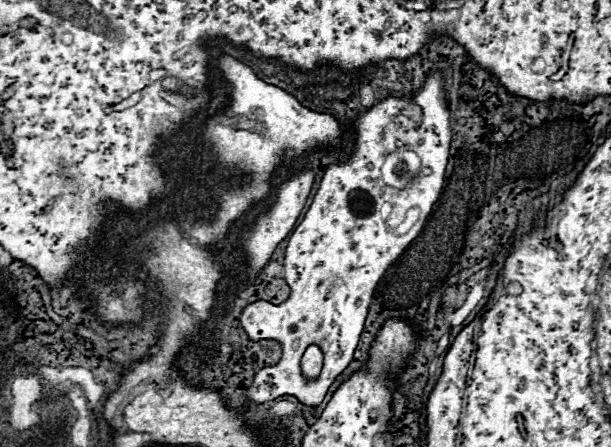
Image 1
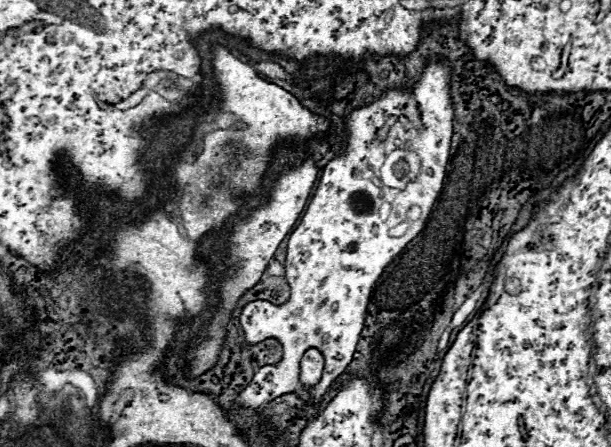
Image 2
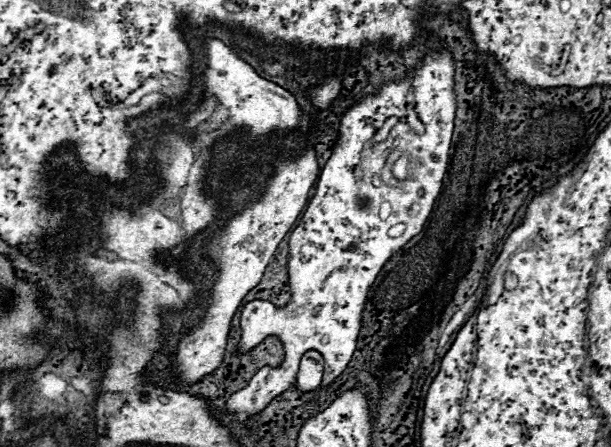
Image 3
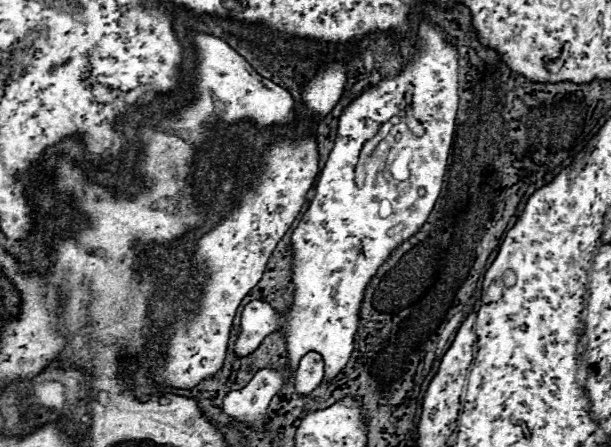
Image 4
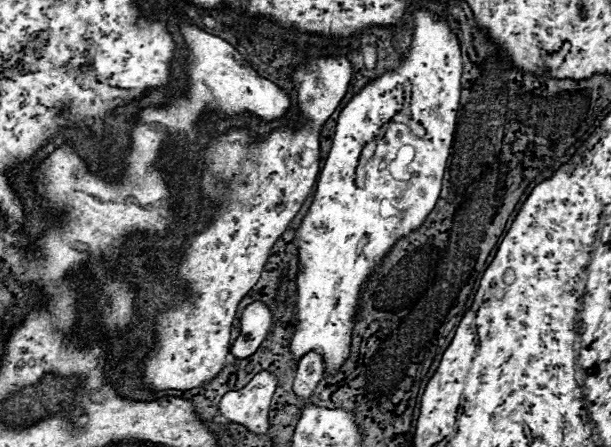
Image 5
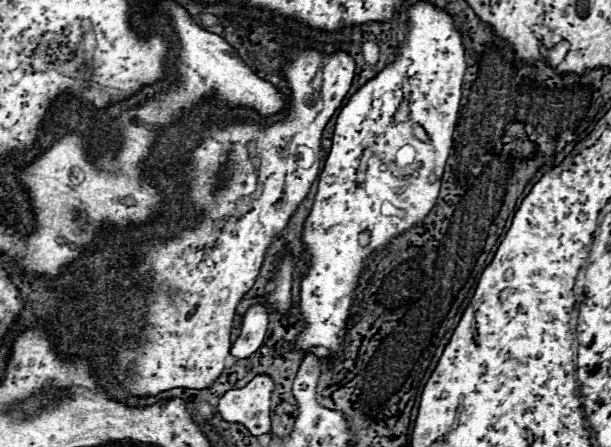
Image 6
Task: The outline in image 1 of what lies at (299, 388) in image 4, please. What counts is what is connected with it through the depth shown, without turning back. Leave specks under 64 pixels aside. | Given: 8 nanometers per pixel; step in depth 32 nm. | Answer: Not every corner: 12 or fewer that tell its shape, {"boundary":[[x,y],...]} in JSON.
{"boundary":[[308,346],[301,359],[303,376],[316,378],[322,350]]}

